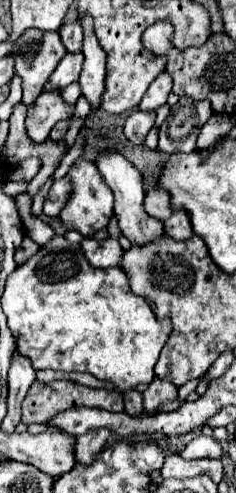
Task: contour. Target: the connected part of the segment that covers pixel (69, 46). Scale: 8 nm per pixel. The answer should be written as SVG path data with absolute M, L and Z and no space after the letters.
M79 21L65 23L59 29L59 35L61 35L61 41L63 41L63 45L65 45L65 49L69 53L81 53L81 47L83 47L83 29L81 29Z

